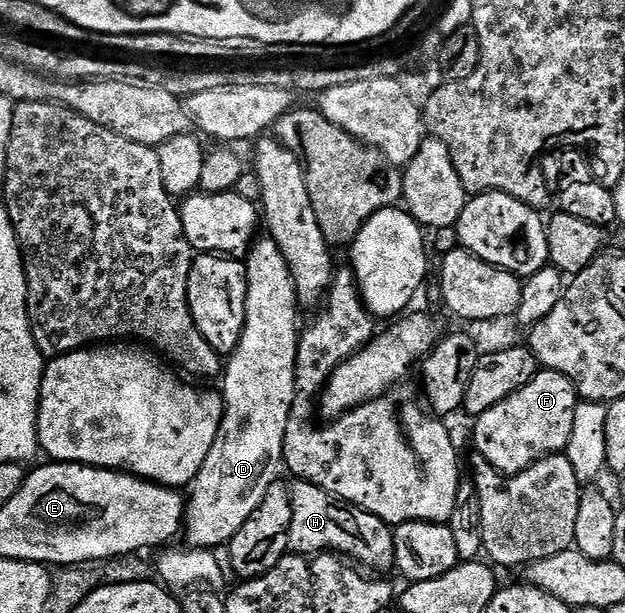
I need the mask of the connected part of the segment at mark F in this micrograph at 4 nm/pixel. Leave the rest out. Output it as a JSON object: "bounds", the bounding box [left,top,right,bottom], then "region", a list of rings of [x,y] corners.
{"bounds":[474,369,580,476],"region":[[[540,369],[539,374],[525,384],[525,388],[513,392],[513,396],[501,400],[501,404],[495,404],[489,412],[474,419],[478,457],[500,474],[510,476],[525,472],[550,454],[566,451],[573,436],[573,418],[580,401],[569,376]]]}

